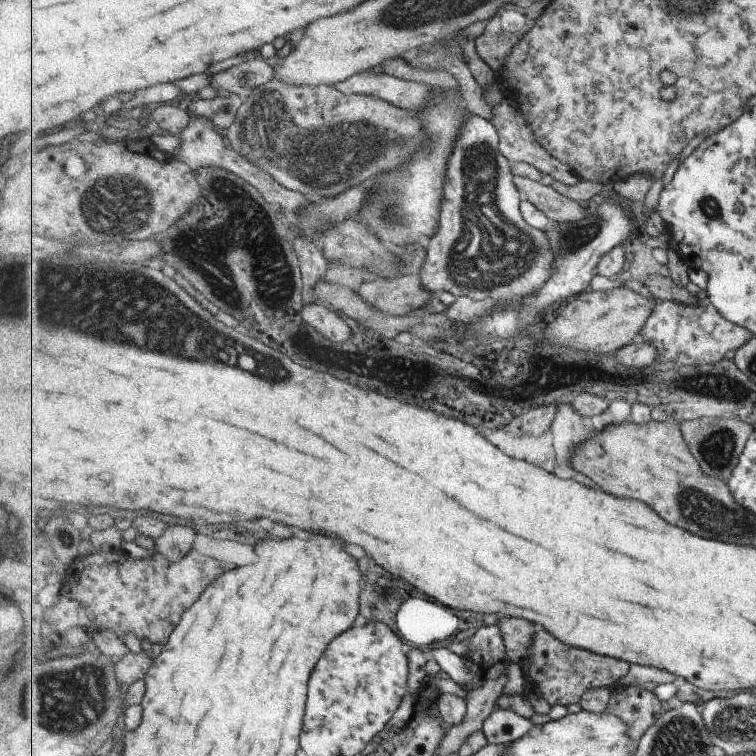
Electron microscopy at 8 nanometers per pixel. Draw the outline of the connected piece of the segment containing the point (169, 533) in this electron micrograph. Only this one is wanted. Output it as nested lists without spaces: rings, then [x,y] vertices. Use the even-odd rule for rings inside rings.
[[[169,526],[165,534],[155,540],[153,550],[166,556],[171,563],[176,563],[192,551],[195,535],[191,527]]]

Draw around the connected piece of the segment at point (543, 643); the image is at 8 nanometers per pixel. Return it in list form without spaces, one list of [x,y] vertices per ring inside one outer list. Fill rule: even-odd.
[[[538,628],[530,651],[532,655],[523,664],[526,677],[532,683],[531,686],[537,686],[542,693],[541,697],[547,699],[552,707],[579,703],[589,689],[616,687],[619,678],[623,678],[631,666],[624,659],[608,657],[564,643],[545,628]]]

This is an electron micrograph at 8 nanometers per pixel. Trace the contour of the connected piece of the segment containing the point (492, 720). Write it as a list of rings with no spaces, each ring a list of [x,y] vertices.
[[[496,708],[485,721],[483,733],[488,743],[502,745],[523,739],[536,726],[523,715]]]

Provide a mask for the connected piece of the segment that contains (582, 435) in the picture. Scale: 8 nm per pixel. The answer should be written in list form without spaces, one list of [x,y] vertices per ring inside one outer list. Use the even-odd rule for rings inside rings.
[[[571,401],[559,405],[551,430],[559,478],[572,479],[589,488],[599,488],[591,478],[572,465],[570,458],[577,445],[584,443],[598,432],[591,422],[591,417],[583,416]]]

